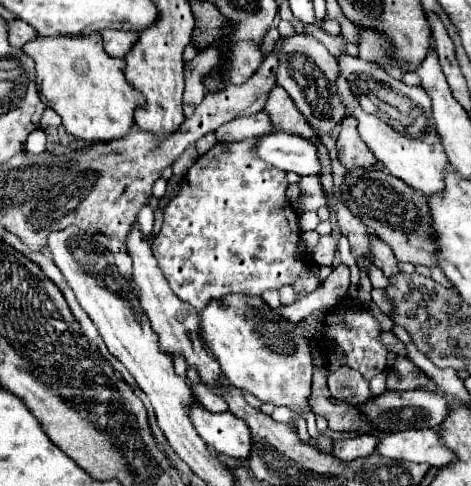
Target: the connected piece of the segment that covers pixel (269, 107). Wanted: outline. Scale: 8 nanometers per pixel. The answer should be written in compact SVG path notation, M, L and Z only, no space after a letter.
M276 85L268 95L264 111L272 117L278 131L288 131L310 141L318 139L312 127L304 121L304 117L300 117L300 111L296 109L294 101L288 97L288 93L280 85Z

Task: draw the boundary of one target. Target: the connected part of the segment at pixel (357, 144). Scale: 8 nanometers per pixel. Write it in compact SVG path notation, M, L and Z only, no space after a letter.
M346 117L342 121L338 137L338 159L346 169L380 167L380 161L372 155L368 145L358 135L356 117Z

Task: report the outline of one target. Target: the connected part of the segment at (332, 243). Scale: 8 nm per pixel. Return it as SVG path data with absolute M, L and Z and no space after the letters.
M332 235L320 237L320 241L318 241L318 245L314 247L314 253L312 253L314 261L318 265L332 265L332 261L336 257L336 245L338 245L338 241Z

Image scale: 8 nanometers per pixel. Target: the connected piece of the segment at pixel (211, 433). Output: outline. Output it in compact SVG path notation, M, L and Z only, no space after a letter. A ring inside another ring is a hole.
M200 405L190 409L190 417L198 435L214 451L226 457L236 457L244 461L248 459L248 451L252 449L252 439L248 425L242 419L234 417L230 411L210 413Z

